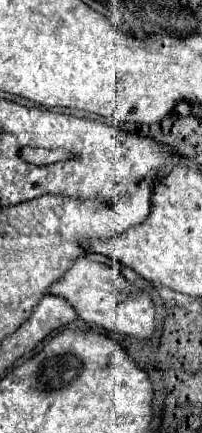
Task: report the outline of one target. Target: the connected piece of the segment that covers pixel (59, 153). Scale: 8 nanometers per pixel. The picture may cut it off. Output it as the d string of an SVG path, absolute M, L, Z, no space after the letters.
M26 148L20 152L20 156L34 166L46 166L52 162L60 162L62 158L72 158L70 154L64 154L64 150L42 150L42 148Z

